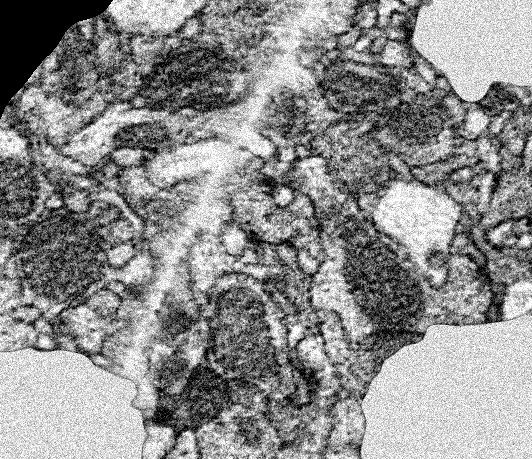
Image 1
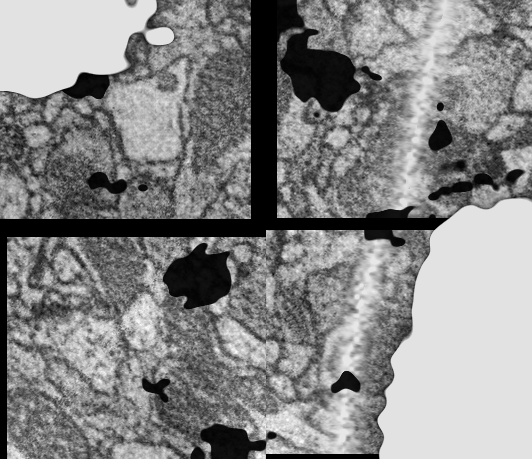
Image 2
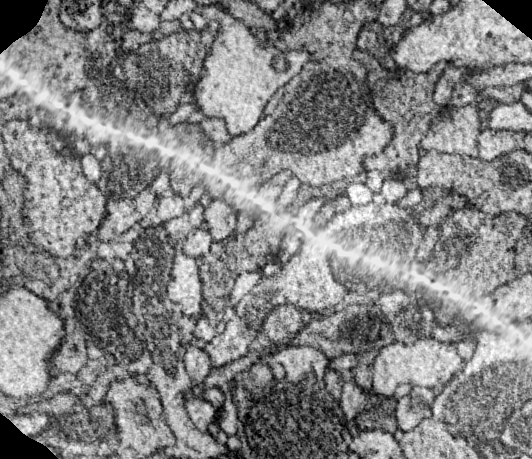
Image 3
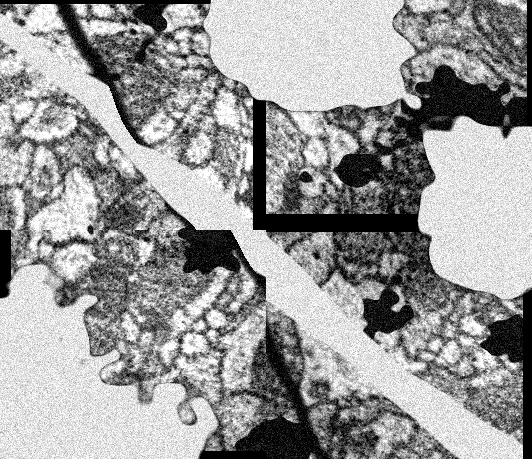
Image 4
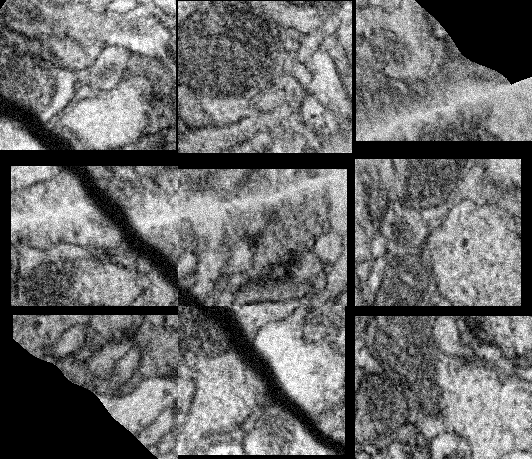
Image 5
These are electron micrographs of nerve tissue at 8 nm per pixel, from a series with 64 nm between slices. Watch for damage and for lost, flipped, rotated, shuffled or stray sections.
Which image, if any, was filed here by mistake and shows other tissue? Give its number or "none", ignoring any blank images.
none

